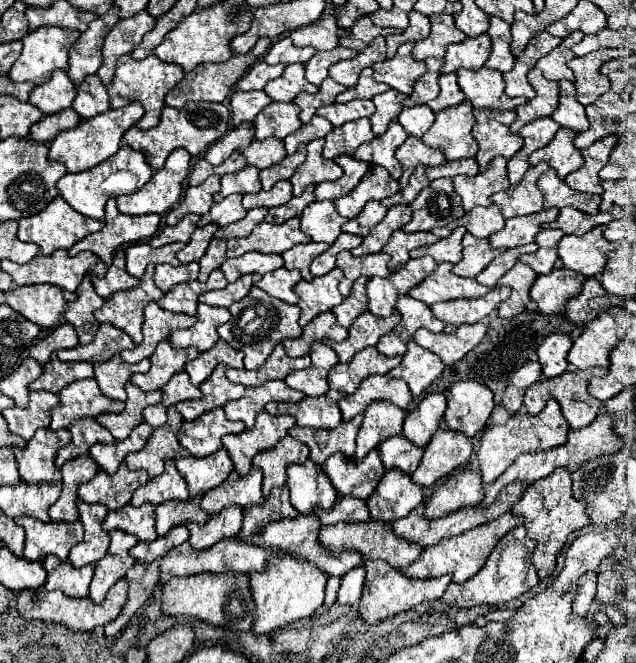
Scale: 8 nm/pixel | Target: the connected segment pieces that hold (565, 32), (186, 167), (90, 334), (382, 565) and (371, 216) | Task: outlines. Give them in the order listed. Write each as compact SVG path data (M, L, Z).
M578 1L578 5L560 21L546 27L546 31L554 37L568 37L572 31L582 31L586 35L598 33L606 27L606 17L602 9L596 9L590 1Z
M174 149L166 165L152 175L152 179L132 195L120 195L116 199L118 211L126 215L162 215L172 209L180 195L182 183L190 173L190 155L186 149Z
M88 277L82 279L82 283L76 289L76 295L78 295L78 299L68 303L66 321L76 329L80 343L86 345L94 339L94 335L100 327L100 323L94 317L94 311L100 309L100 305L104 305L104 299L96 295Z
M366 561L364 567L366 567L366 581L364 581L364 593L362 593L358 611L360 611L360 617L370 625L380 623L388 617L394 617L402 611L414 609L424 601L440 599L448 583L452 581L450 575L442 575L440 579L410 579L404 573L396 571L392 565L388 565L386 561Z
M368 201L366 207L362 209L362 213L360 213L356 219L348 221L342 229L344 229L346 233L354 233L354 235L366 237L366 235L384 219L386 211L388 211L388 209L386 209L380 201Z

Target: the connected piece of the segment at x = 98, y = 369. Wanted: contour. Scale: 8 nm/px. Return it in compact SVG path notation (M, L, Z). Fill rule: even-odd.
M120 355L94 365L94 379L98 381L100 391L116 401L126 401L124 385L130 381L134 373L146 373L150 369L150 359L142 359L140 363L126 363Z

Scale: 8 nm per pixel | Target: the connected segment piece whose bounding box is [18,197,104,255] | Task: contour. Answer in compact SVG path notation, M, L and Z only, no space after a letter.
M56 197L42 213L32 215L32 217L24 217L18 221L18 225L20 225L18 227L18 239L20 241L36 243L40 247L42 255L50 255L58 249L70 249L74 243L78 243L86 235L100 231L104 227L104 221L96 221L96 219L80 215L62 197Z

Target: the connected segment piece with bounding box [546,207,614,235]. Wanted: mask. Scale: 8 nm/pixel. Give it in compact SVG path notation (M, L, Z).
M564 207L560 209L560 215L556 221L546 223L548 229L562 229L566 235L584 235L590 229L598 225L610 223L614 217L610 213L596 213L596 215L586 215L574 207Z

